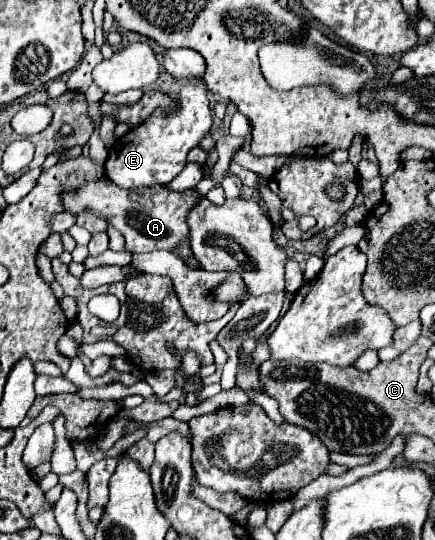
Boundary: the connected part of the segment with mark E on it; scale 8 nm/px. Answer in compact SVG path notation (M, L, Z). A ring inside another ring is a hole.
M202 78L186 82L180 90L178 100L174 100L174 106L176 112L168 116L162 110L154 110L144 124L124 134L122 142L116 142L108 150L108 160L104 164L108 180L112 180L120 188L146 188L168 184L184 170L184 166L188 164L188 152L194 146L200 146L202 138L212 128L212 110L206 98L206 82Z

